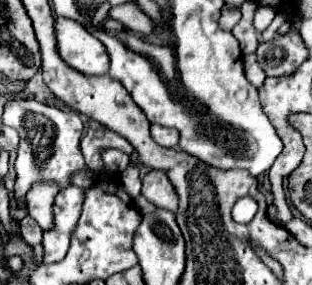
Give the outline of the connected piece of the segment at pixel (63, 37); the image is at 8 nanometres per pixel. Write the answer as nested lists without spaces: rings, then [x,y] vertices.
[[[56,17],[56,39],[60,57],[76,71],[86,75],[104,75],[110,67],[106,47],[74,19]]]

